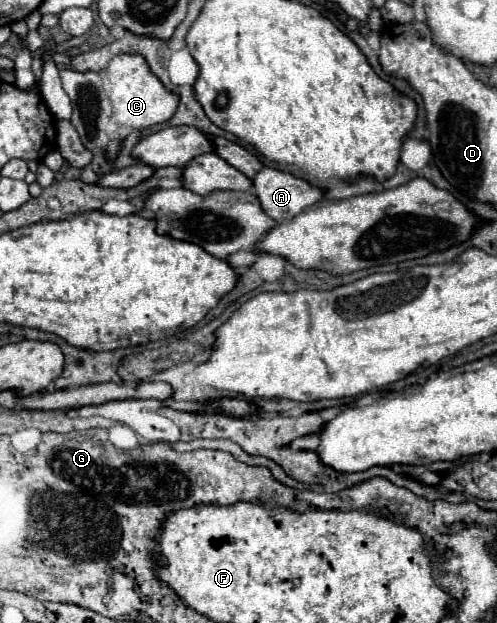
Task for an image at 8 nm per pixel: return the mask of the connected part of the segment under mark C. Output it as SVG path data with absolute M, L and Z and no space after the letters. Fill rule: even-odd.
M117 55L109 61L107 69L101 75L107 97L113 105L113 119L119 125L131 129L145 129L165 123L173 117L179 97L163 87L163 83L149 71L149 65L141 55Z

